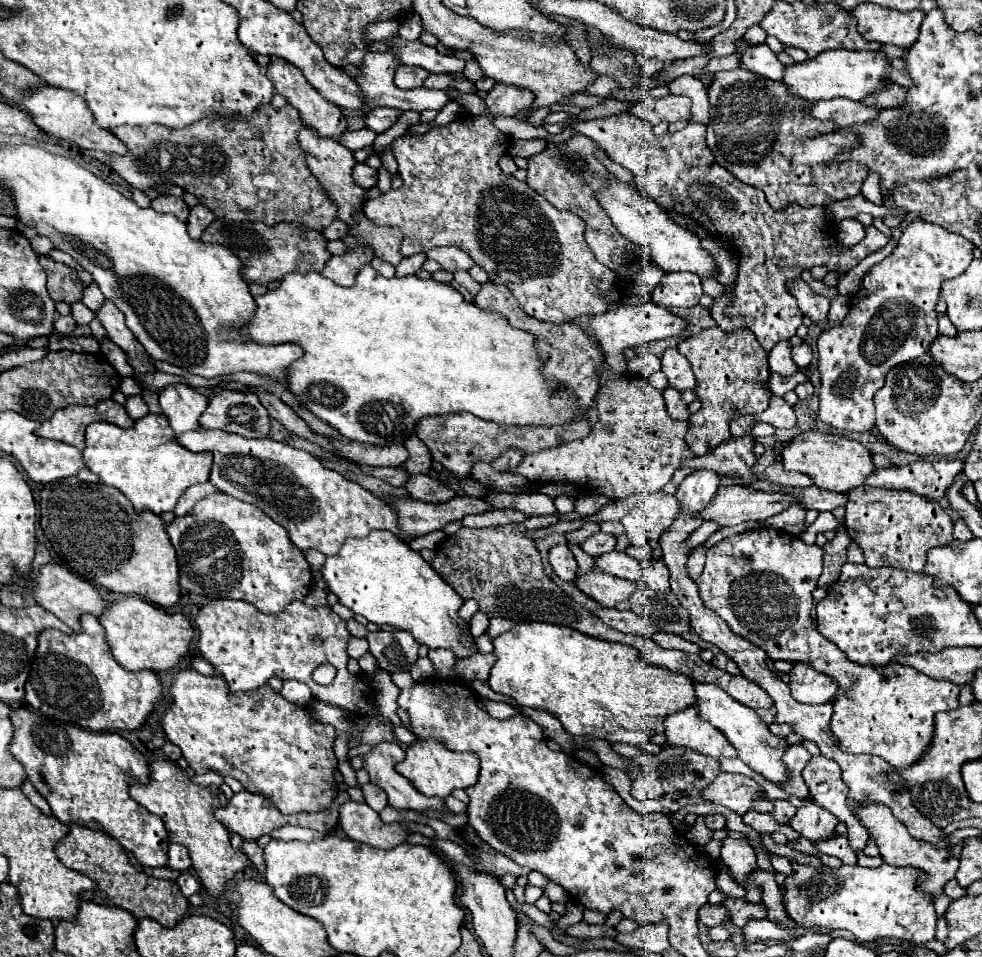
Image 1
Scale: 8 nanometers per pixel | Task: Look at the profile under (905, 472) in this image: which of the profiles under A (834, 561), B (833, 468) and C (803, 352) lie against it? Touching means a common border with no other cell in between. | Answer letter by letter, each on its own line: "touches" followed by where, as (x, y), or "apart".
A: apart
B: touches (867, 475)
C: apart

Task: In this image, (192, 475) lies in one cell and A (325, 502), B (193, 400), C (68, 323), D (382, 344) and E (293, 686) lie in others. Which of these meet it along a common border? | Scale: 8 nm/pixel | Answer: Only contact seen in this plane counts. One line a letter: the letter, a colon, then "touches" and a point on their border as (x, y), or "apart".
A: touches (193, 451)
B: touches (168, 422)
C: apart
D: apart
E: apart

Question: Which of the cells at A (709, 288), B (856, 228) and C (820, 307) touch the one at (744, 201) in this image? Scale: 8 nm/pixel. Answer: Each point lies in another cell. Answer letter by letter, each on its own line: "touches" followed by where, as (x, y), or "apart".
A: touches (719, 296)
B: touches (846, 245)
C: touches (795, 296)

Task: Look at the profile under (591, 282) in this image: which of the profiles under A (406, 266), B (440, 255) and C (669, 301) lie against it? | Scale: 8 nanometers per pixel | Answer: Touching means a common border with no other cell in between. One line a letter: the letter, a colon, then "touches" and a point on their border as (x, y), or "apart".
A: touches (414, 254)
B: touches (455, 247)
C: apart

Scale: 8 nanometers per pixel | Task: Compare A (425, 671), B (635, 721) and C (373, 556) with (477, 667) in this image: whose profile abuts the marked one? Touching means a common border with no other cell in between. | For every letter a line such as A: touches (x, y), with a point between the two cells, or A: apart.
A: apart
B: touches (491, 666)
C: touches (465, 656)

